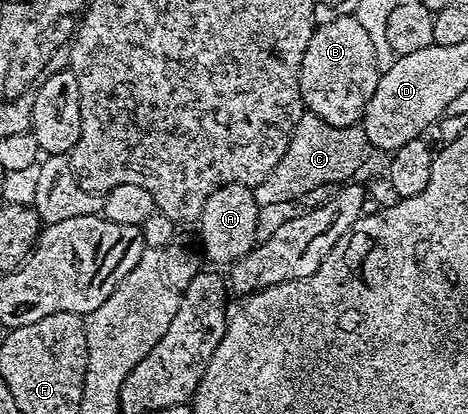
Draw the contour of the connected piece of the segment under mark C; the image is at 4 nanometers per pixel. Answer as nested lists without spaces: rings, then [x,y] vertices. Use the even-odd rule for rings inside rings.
[[[303,112],[302,118],[290,136],[288,151],[284,159],[272,167],[272,175],[264,183],[253,186],[254,198],[258,206],[268,203],[301,202],[302,196],[320,183],[346,183],[353,173],[358,173],[372,156],[368,135],[357,124],[346,127],[329,126],[316,115]]]

